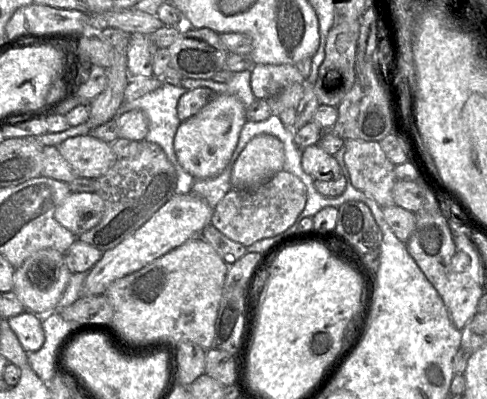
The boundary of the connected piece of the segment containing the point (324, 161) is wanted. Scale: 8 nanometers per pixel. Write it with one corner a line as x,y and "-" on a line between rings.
311,145
302,150
303,171
314,180
336,181
343,174
334,156
326,153
319,145

